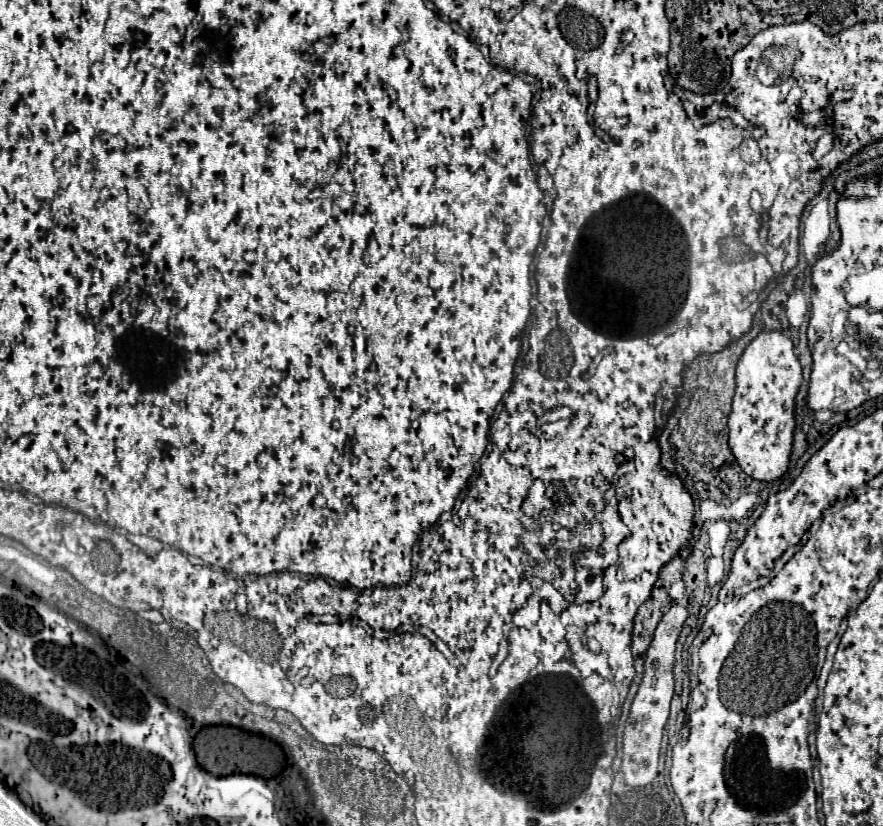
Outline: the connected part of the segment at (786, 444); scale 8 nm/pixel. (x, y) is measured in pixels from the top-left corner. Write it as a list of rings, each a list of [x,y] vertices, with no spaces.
[[[780,331],[760,333],[742,353],[736,369],[736,393],[732,399],[732,409],[728,421],[732,421],[732,443],[730,449],[742,467],[742,471],[758,481],[774,481],[782,477],[790,465],[792,455],[792,435],[794,435],[794,401],[802,385],[802,367],[794,355],[792,341]]]

